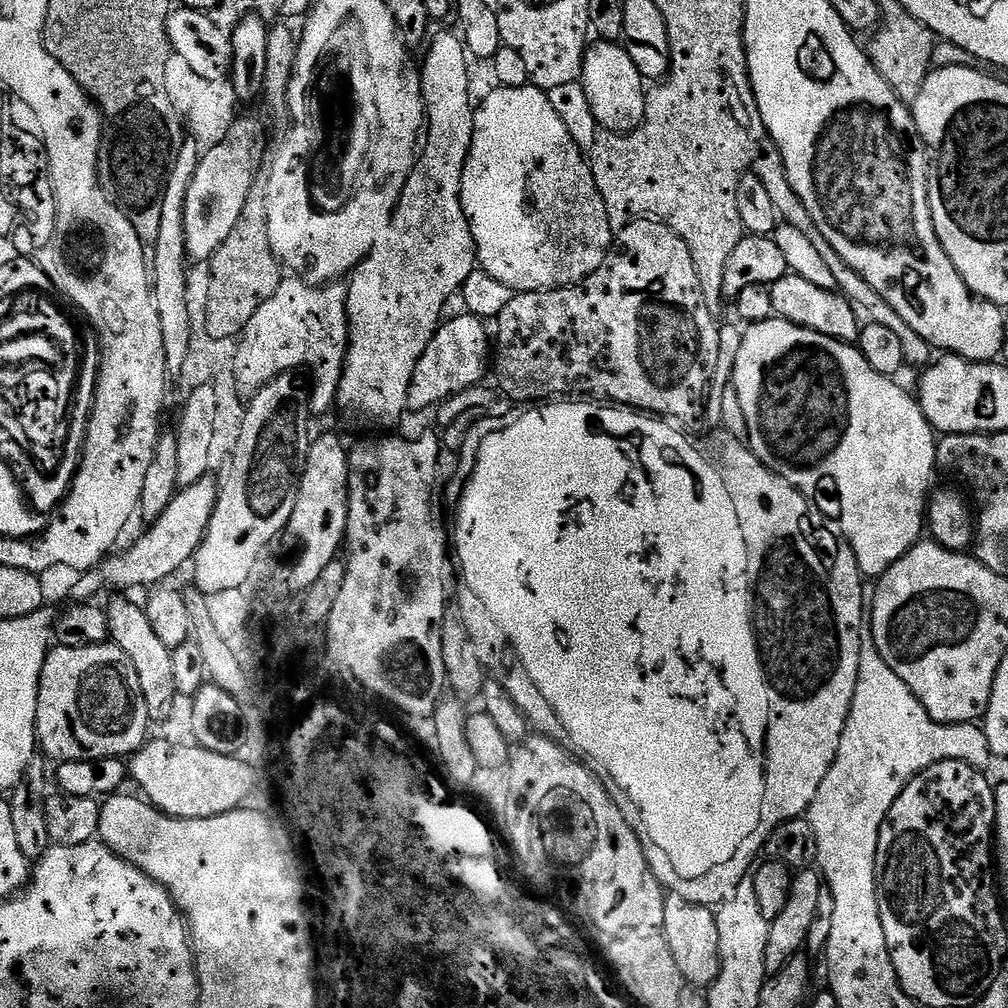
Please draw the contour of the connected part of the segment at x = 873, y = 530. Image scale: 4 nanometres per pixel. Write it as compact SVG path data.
M773 318L763 320L746 327L746 338L742 338L742 350L738 350L738 362L734 366L731 385L736 388L738 403L742 406L742 418L745 420L745 430L748 431L746 443L754 455L769 468L770 471L782 477L808 499L809 504L817 513L825 516L827 523L838 533L845 544L852 548L854 558L860 567L860 574L865 578L879 578L894 566L915 544L921 543L926 532L926 509L930 499L932 472L936 467L937 433L924 417L917 397L912 396L904 388L896 385L897 381L890 376L878 374L870 362L861 354L859 347L843 344L840 340L830 338L826 334L818 334L818 330L810 330L806 326L798 326L789 320Z

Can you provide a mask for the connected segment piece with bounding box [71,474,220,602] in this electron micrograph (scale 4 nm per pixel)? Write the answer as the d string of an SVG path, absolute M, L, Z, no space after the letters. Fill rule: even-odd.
M215 475L203 476L197 484L189 488L180 488L170 506L157 520L151 521L145 536L136 540L133 548L125 550L121 556L112 556L101 562L97 568L89 570L85 576L76 580L72 588L72 600L88 602L99 592L107 588L144 588L147 584L160 586L165 583L167 576L172 576L184 563L191 561L204 541L204 536L210 526L210 518L216 509L220 486Z

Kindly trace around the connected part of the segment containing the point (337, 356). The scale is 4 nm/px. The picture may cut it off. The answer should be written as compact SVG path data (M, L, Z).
M292 274L281 279L274 298L266 298L258 306L258 314L250 318L238 337L234 361L237 386L241 393L255 394L277 376L300 370L296 368L312 368L316 385L310 388L311 407L320 412L333 411L347 356L347 287L340 282L313 286Z

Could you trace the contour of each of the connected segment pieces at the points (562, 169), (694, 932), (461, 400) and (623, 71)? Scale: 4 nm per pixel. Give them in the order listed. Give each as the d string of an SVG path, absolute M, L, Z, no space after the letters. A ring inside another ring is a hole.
M499 86L493 87L493 92L485 98L484 101L479 101L478 107L474 112L474 134L472 135L472 145L468 151L466 158L466 166L462 170L462 186L460 187L460 201L462 202L462 210L468 219L470 226L470 234L476 243L476 259L479 267L486 274L490 274L490 278L498 278L498 282L506 282L506 286L512 288L513 293L517 292L548 292L552 288L568 288L571 284L582 282L590 274L594 274L594 270L598 270L598 266L602 266L602 262L608 257L609 252L612 251L614 243L614 233L610 228L610 219L606 214L606 204L603 201L602 194L599 193L598 186L595 185L594 174L591 172L591 166L586 159L585 153L580 151L578 145L574 142L574 138L570 138L570 130L566 130L566 125L562 123L562 118L558 118L558 113L554 111L554 106L550 106L550 98L547 91L543 88L529 86L526 88L501 88Z
M669 895L664 902L662 935L670 946L670 954L674 954L674 962L678 962L678 970L685 985L704 990L715 982L720 973L720 947L716 912L711 907L692 904L680 896Z
M459 314L452 321L441 323L412 375L408 406L413 413L432 408L456 395L456 408L460 412L468 412L472 407L486 408L495 402L498 394L493 387L472 388L483 378L486 360L490 358L490 332L486 328L485 321L479 316L467 314Z
M589 43L588 50L584 53L579 83L584 86L586 98L590 98L590 110L594 110L594 118L603 131L627 134L643 122L646 80L641 76L638 66L631 61L626 48L619 43Z

